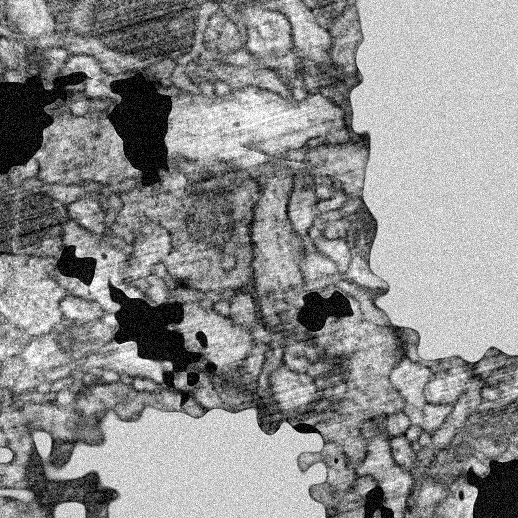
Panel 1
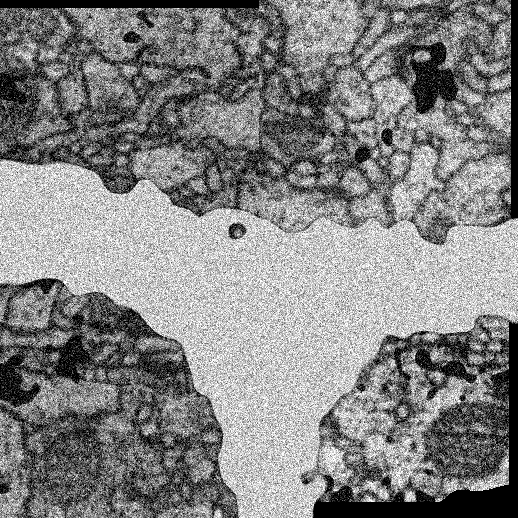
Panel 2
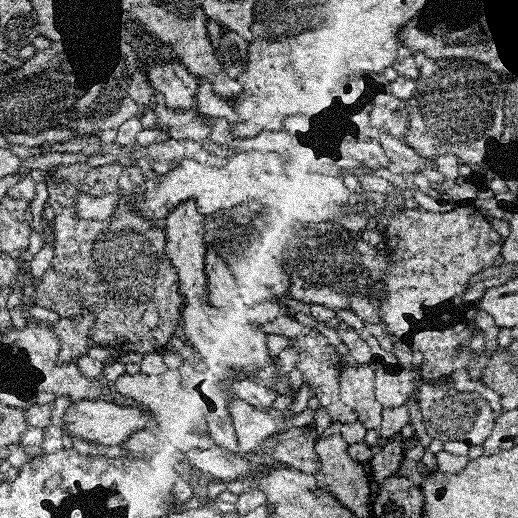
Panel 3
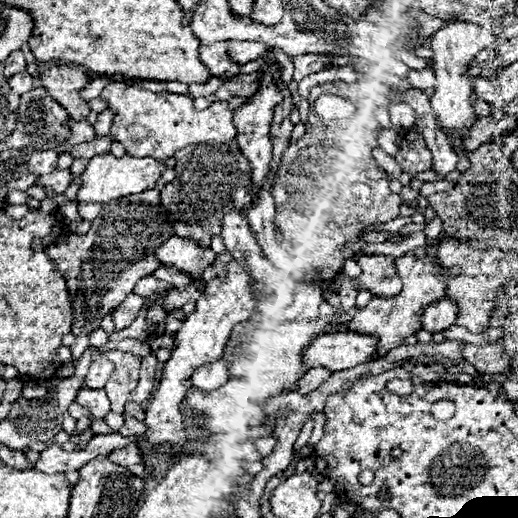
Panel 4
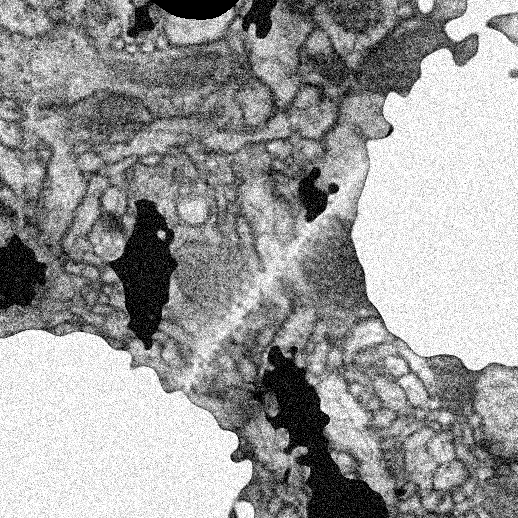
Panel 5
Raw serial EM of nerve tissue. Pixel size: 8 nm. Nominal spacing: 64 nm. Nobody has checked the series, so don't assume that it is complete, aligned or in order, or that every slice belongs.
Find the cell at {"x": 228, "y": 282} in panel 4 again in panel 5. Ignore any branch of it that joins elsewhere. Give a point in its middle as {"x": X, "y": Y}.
{"x": 350, "y": 428}

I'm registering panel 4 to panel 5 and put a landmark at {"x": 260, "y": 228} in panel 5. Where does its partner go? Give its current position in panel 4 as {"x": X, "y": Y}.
{"x": 266, "y": 129}

